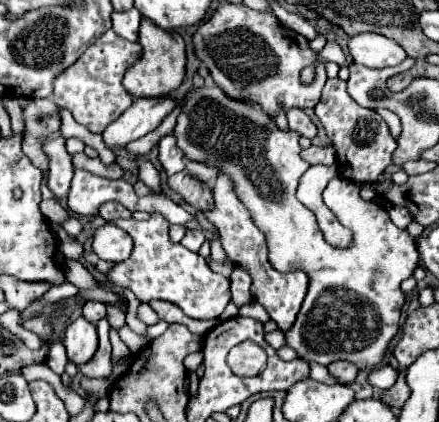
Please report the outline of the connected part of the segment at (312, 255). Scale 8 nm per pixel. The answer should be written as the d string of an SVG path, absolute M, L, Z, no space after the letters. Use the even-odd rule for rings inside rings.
M217 85L193 87L185 93L181 115L177 119L177 127L173 135L177 139L177 147L183 151L187 159L211 165L217 171L223 171L225 175L229 175L239 201L249 209L253 223L265 235L267 249L269 249L269 263L279 272L303 269L307 271L307 275L311 275L309 291L301 305L301 311L293 327L285 331L287 345L297 351L299 359L309 361L309 363L319 363L327 367L333 361L349 361L349 363L355 363L359 369L373 369L373 365L377 365L383 359L389 341L395 337L399 329L401 307L405 303L405 293L399 289L399 283L403 279L409 279L415 267L419 265L419 253L409 233L393 225L383 207L379 207L373 201L363 201L359 197L357 185L353 185L351 181L343 177L333 177L327 189L323 191L323 201L327 207L331 207L339 223L351 229L353 243L345 249L333 247L331 243L327 243L315 221L313 211L307 209L303 203L299 203L295 197L297 183L310 167L299 157L301 135L297 131L281 131L275 119L271 119L259 107L259 103L231 99Z

